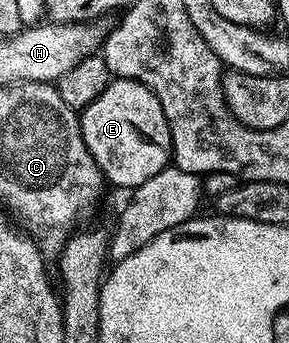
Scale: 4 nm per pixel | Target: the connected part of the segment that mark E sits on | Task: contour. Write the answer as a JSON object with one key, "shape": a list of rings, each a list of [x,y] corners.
{"shape":[[[112,79],[105,91],[79,113],[79,126],[85,147],[89,147],[89,155],[93,155],[104,178],[126,191],[134,191],[145,179],[153,179],[172,164],[165,111],[161,111],[157,95],[139,81]]]}

